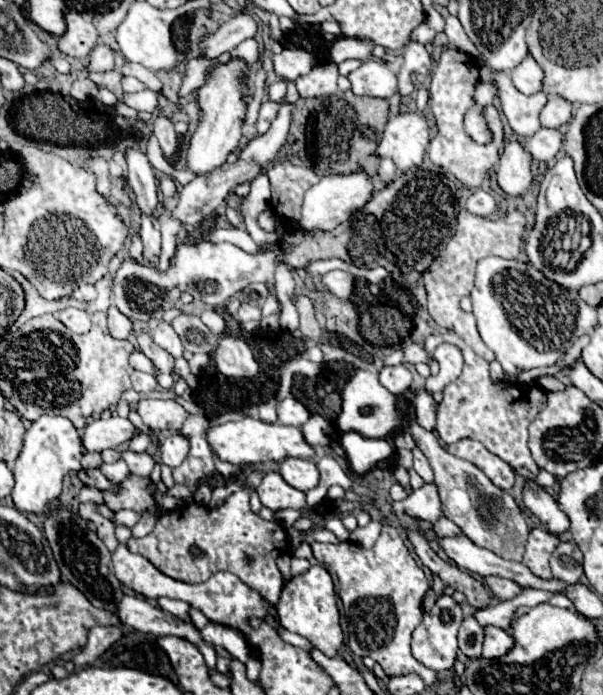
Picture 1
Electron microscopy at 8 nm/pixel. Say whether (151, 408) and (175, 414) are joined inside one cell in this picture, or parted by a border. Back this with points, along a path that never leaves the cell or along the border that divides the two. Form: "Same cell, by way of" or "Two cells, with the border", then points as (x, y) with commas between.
Same cell, by way of (163, 410)

